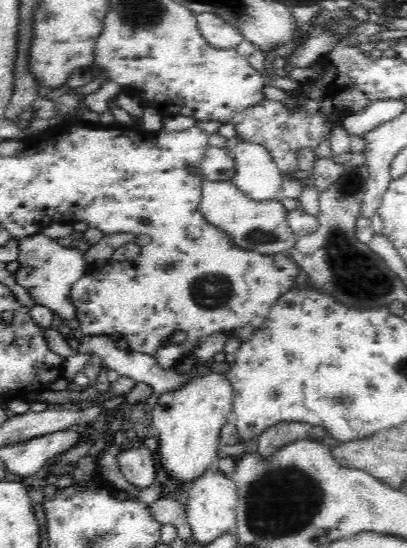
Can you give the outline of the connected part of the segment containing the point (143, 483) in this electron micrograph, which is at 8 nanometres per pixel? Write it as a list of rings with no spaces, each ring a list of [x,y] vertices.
[[[146,446],[118,452],[118,467],[132,486],[145,489],[156,480],[156,464]]]

